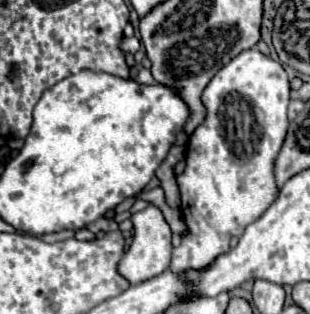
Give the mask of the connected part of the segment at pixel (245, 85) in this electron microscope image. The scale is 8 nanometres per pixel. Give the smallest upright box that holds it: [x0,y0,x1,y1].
[170,48,290,274]

